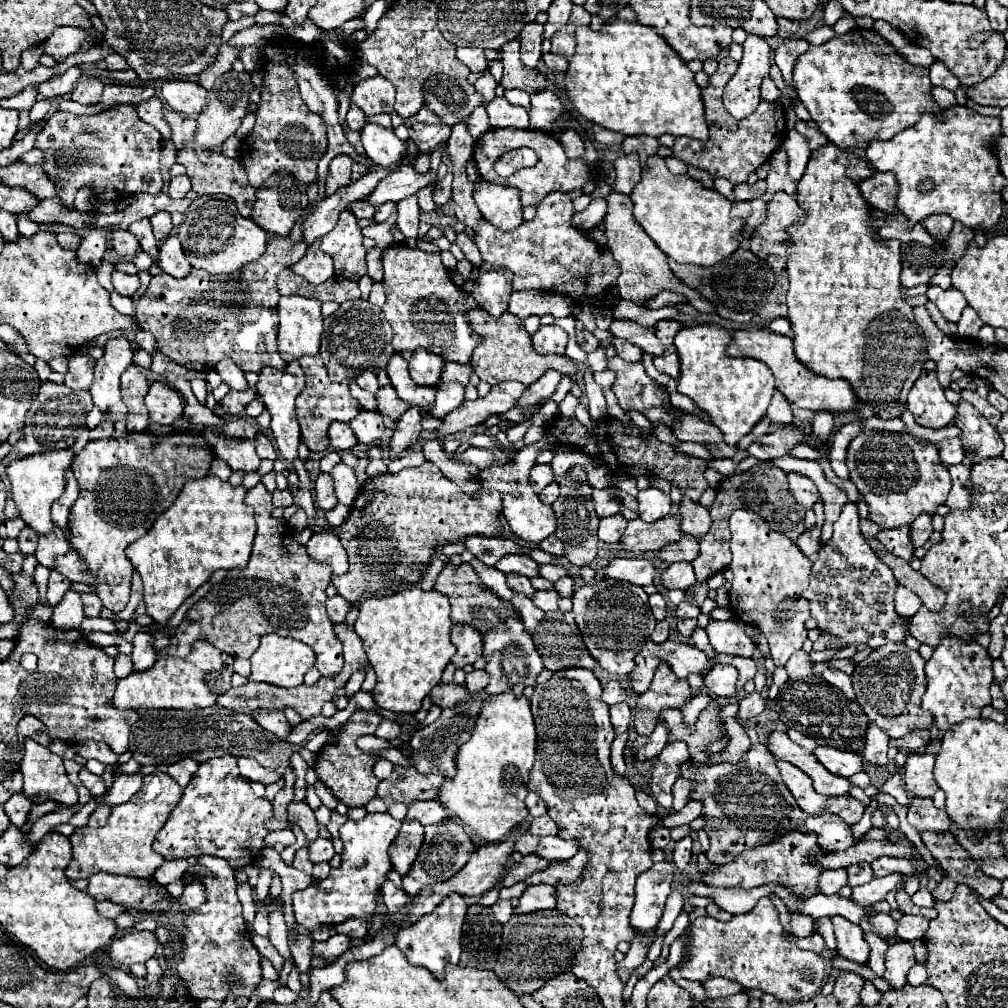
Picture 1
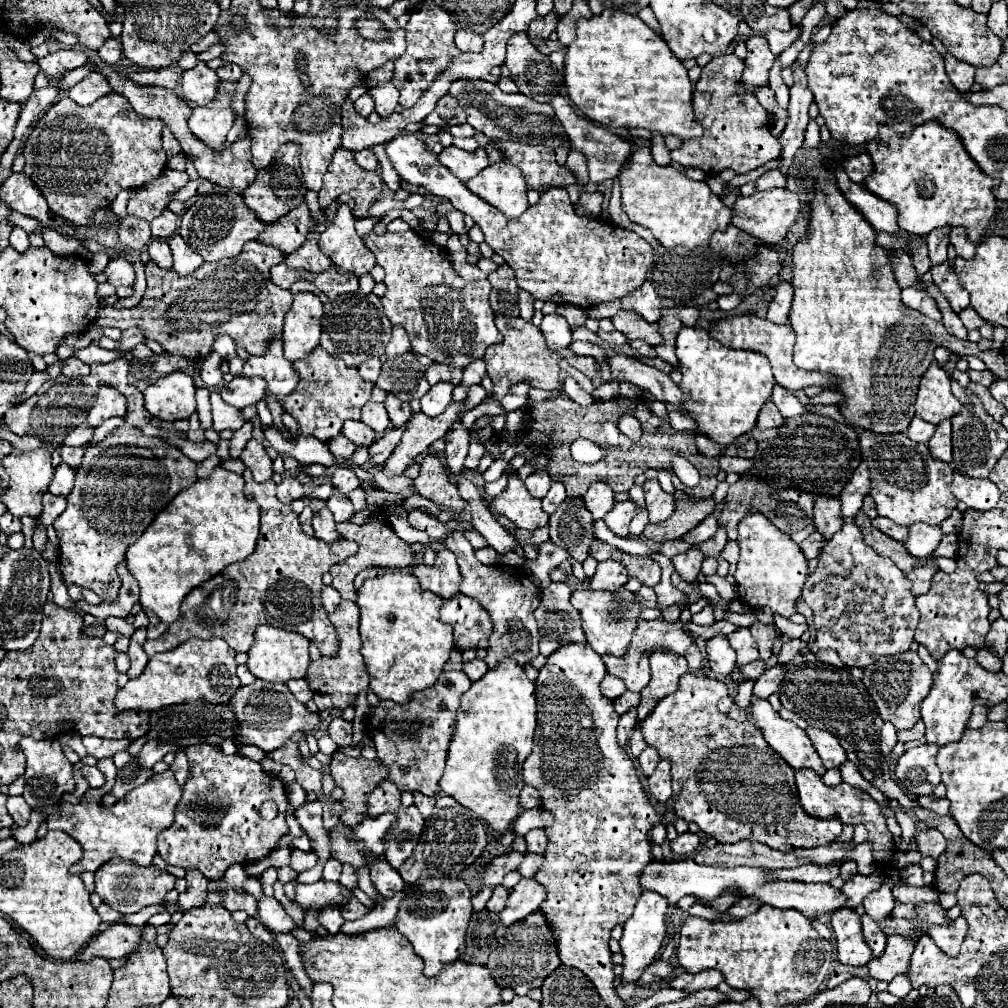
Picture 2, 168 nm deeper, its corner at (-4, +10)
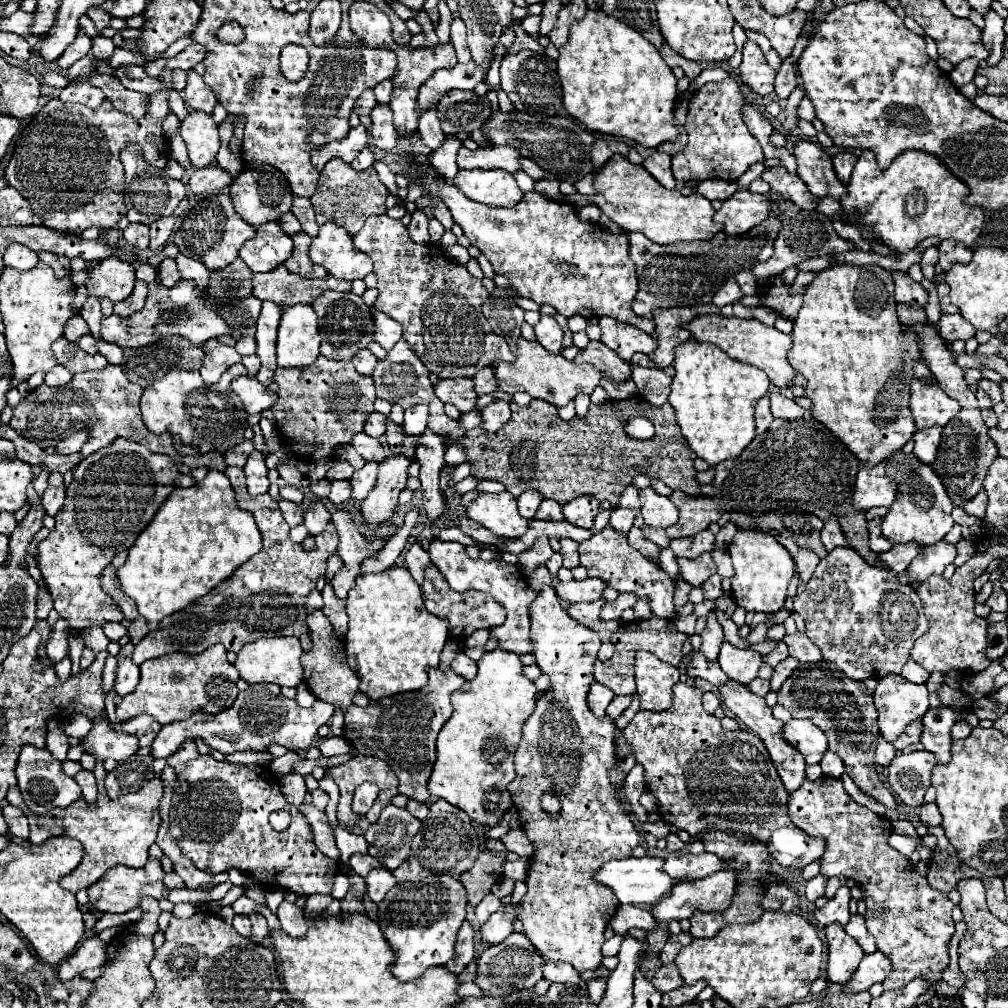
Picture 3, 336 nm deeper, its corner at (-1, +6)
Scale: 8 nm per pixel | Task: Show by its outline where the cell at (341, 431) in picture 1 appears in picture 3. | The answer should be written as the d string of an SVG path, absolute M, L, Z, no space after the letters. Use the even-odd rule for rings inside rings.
M365 432L353 436L353 448L355 448L365 460L377 460L377 462L381 462L381 460L387 458L381 442L379 442L377 438L367 436Z

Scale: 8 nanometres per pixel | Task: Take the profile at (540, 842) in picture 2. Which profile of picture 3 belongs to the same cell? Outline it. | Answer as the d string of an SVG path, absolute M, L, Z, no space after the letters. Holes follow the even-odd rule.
M515 828L515 830L509 830L501 842L505 844L505 848L509 852L515 852L519 858L531 858L533 856L533 844L529 842L529 838L525 836L523 828Z

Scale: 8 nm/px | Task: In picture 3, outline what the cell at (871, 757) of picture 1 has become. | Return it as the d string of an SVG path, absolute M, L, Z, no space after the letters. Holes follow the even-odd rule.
M879 736L879 742L877 742L877 750L875 750L875 764L877 766L887 766L895 756L895 748L893 744L885 742L881 736Z

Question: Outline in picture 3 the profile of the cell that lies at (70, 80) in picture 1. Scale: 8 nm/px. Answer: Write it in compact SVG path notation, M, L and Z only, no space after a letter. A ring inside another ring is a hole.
M79 28L75 42L63 52L63 56L57 60L57 66L59 66L61 70L67 70L69 66L73 66L73 62L77 62L77 60L83 58L85 54L89 54L91 46L93 46L93 40L91 40L85 32L81 32L81 28Z

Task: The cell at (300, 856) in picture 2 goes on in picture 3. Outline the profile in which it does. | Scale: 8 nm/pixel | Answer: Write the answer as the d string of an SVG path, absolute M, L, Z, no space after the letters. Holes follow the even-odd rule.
M185 740L181 748L167 758L167 764L177 772L177 784L169 810L169 818L171 818L169 832L179 842L183 854L189 856L199 870L209 874L219 874L237 868L253 876L253 880L261 886L281 886L289 892L295 892L297 896L311 896L315 892L331 894L333 876L329 876L329 870L337 870L339 864L335 860L329 860L313 844L313 830L309 828L307 818L285 800L285 796L281 794L279 778L271 774L267 766L239 766L239 764L217 762L211 754L201 756L193 740ZM275 808L289 808L293 816L291 826L283 832L273 830L269 824L269 814Z

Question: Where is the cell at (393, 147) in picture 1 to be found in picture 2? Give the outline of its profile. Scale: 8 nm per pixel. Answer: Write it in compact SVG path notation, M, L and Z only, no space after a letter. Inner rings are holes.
M400 134L388 140L384 150L404 182L414 186L424 184L428 192L448 198L456 210L470 214L482 228L486 244L516 272L518 286L532 292L536 300L592 308L634 292L644 284L644 276L652 268L652 246L646 240L620 226L602 220L598 224L596 218L578 216L564 188L544 192L540 202L530 206L520 218L506 218L494 206L472 194L448 168L440 166L436 154L426 150L416 134Z

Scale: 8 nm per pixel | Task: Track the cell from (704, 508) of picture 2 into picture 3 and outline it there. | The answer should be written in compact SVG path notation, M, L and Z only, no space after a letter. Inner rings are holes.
M805 416L799 420L773 420L765 434L757 434L751 444L739 454L737 466L725 480L725 494L719 496L688 497L679 509L677 524L667 528L669 538L693 536L719 520L723 512L809 512L821 520L837 516L839 526L855 548L869 564L875 566L877 556L867 544L865 512L853 508L855 476L859 460L815 418Z

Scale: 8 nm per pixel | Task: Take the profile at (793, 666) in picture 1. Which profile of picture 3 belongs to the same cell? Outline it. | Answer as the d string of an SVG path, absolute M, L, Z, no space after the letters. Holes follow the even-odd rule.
M777 642L775 644L775 648L767 654L767 656L763 656L763 662L767 662L771 668L775 668L781 660L785 660L789 656L789 652L787 652L787 644L785 642Z

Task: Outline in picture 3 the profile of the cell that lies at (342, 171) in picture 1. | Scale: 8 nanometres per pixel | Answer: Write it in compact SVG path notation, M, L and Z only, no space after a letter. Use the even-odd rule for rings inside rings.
M333 158L321 170L321 178L319 178L315 194L311 196L311 204L315 208L315 216L317 216L319 226L329 220L337 220L353 236L355 232L359 232L363 228L363 224L369 216L387 212L387 208L385 208L387 196L389 196L389 190L379 180L379 176L373 168L357 172L341 158Z

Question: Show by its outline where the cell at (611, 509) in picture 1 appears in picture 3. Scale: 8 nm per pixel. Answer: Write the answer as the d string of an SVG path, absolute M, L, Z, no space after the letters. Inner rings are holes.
M579 496L563 506L565 520L579 528L591 528L597 512L599 512L599 500L595 496Z

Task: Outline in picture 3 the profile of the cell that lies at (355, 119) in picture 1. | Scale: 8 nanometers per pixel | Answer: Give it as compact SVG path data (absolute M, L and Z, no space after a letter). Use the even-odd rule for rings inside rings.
M373 90L369 92L363 92L359 98L357 98L357 104L353 108L355 114L371 114L371 110L377 106L377 100L375 100L375 94Z

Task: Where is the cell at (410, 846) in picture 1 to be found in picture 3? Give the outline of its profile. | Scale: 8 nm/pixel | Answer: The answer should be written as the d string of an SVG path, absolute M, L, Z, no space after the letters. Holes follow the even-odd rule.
M387 804L385 812L381 812L381 820L371 824L365 832L369 854L381 860L387 870L399 868L399 864L409 858L411 838L417 834L419 826L421 822L415 816L409 816L405 808Z

